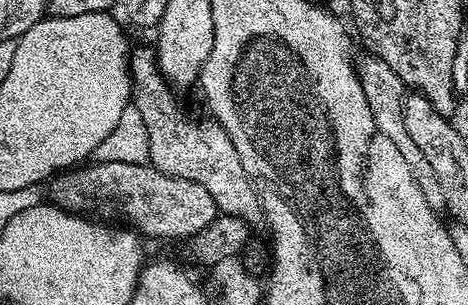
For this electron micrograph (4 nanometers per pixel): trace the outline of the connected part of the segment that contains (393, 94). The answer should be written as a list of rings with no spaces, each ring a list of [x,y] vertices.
[[[369,54],[357,57],[354,60],[354,68],[358,71],[360,87],[364,90],[365,100],[368,101],[368,110],[372,110],[372,118],[376,118],[380,134],[384,134],[384,138],[392,138],[392,143],[396,150],[400,150],[404,162],[408,162],[408,170],[412,170],[412,178],[416,178],[416,186],[420,186],[420,191],[424,193],[424,202],[428,202],[428,206],[432,206],[434,212],[445,213],[446,203],[444,194],[440,191],[440,182],[436,182],[436,174],[428,163],[428,158],[424,158],[420,146],[416,146],[416,142],[404,126],[404,102],[408,89],[402,83],[400,74],[396,74],[396,70],[392,70],[392,66],[388,66],[388,62],[384,62],[379,56]]]

